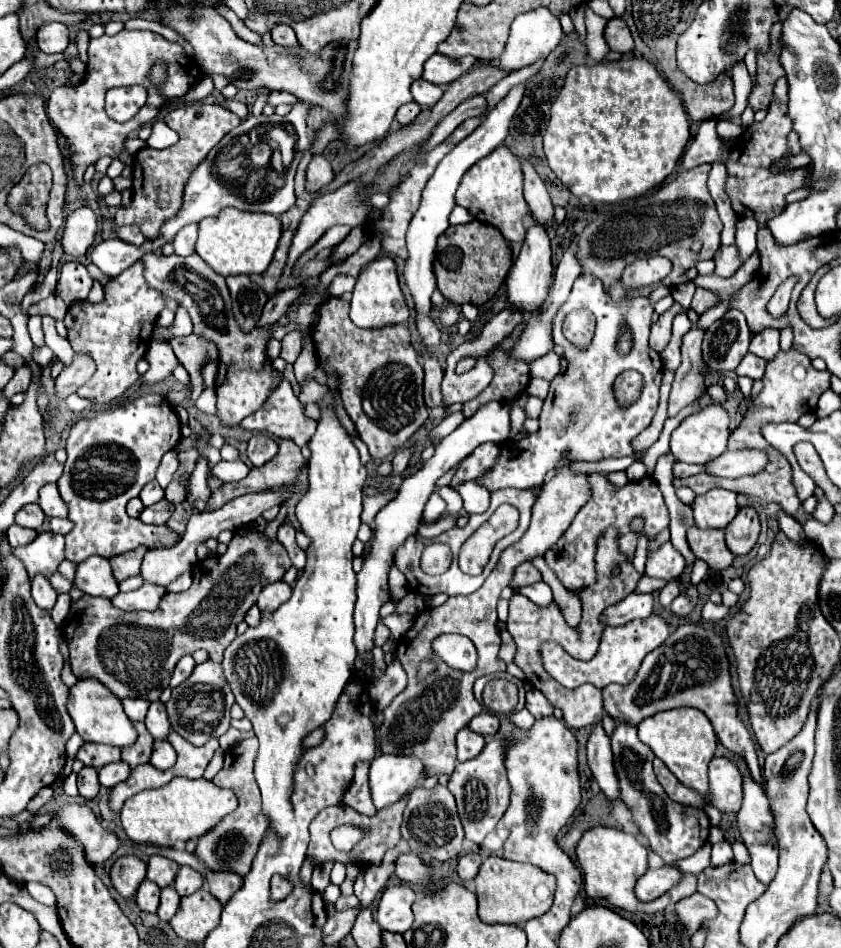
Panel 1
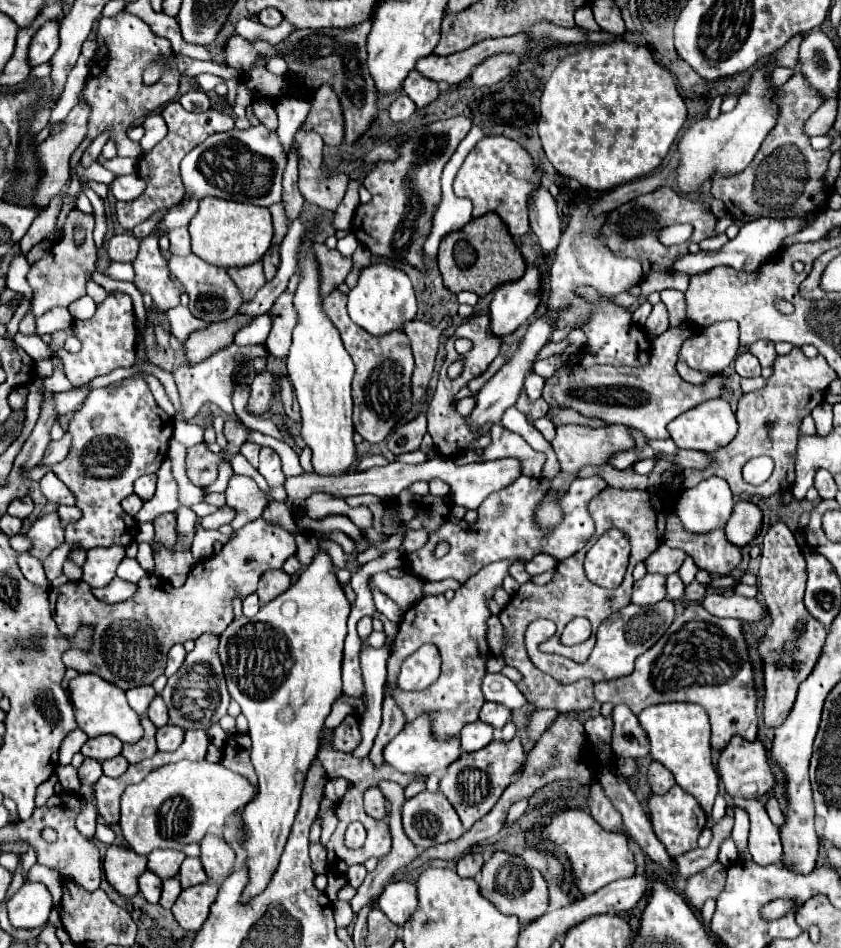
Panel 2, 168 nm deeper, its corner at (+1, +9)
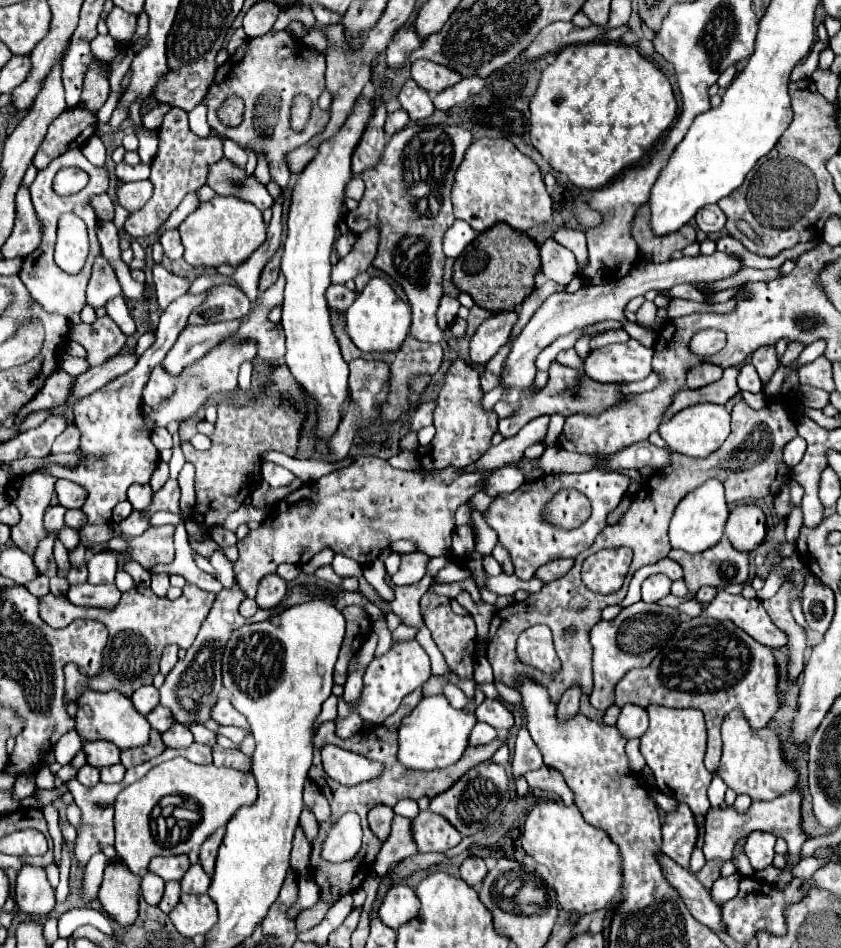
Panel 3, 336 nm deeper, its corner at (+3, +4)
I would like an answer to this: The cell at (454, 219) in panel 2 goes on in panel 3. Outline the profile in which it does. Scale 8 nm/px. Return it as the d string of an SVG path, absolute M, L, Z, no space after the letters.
M454 220L454 224L444 234L444 242L442 242L444 254L450 258L456 258L466 248L466 244L470 244L474 238L476 238L476 232L470 228L468 222Z

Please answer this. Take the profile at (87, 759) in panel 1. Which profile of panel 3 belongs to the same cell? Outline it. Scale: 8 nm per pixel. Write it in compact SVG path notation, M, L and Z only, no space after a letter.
M108 740L86 742L84 752L86 752L86 762L92 764L94 768L104 768L120 762L120 750L116 748L116 744Z

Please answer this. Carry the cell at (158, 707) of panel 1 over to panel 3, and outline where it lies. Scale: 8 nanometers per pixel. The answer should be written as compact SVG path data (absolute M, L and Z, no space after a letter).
M156 706L156 708L146 716L146 720L148 720L150 726L152 726L154 730L158 730L160 734L166 732L166 730L174 724L172 712L168 712L168 708L164 708L164 706Z

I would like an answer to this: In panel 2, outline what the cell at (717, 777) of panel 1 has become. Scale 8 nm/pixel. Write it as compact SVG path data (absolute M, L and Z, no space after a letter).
M734 735L730 739L730 743L726 745L726 749L720 753L718 773L720 773L720 779L724 781L726 791L732 797L738 795L738 797L744 797L744 799L758 799L762 795L768 795L776 785L776 777L770 769L768 757L766 757L766 745L760 739L746 741L740 735Z

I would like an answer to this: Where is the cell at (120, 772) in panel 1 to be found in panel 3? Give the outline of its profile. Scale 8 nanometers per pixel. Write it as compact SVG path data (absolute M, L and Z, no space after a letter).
M116 764L116 766L106 766L106 768L102 768L100 770L100 774L102 774L102 782L120 782L122 778L124 778L124 766L122 764Z

